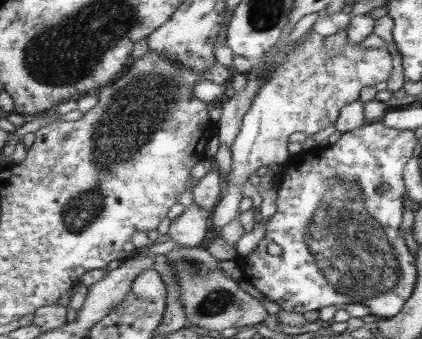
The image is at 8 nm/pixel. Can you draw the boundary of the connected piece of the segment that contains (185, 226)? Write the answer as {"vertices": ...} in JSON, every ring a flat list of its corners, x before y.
{"vertices":[[192,203,176,219,171,220,167,234,170,241,183,247,200,247,206,238,211,210]]}

